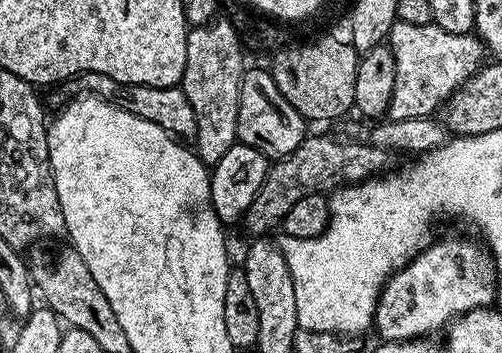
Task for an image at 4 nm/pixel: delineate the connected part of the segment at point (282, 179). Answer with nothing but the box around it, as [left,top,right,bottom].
[241,135,384,239]

